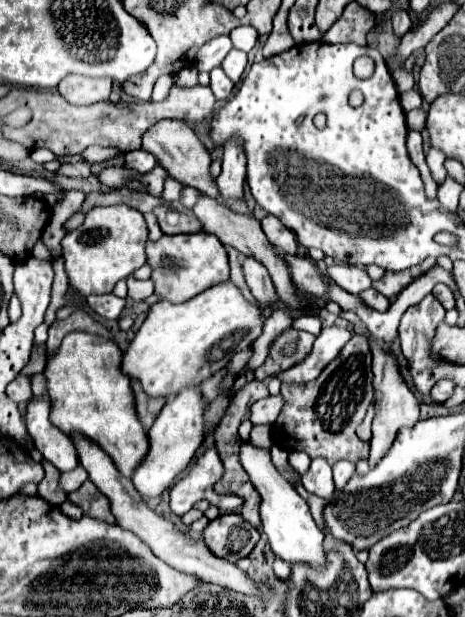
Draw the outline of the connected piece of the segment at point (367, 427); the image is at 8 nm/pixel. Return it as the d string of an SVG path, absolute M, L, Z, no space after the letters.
M375 401L373 402L373 405L369 408L369 413L365 415L365 419L363 419L363 423L359 425L359 429L357 429L357 435L363 439L363 441L369 441L372 437L372 421L375 415L375 409L374 409Z

